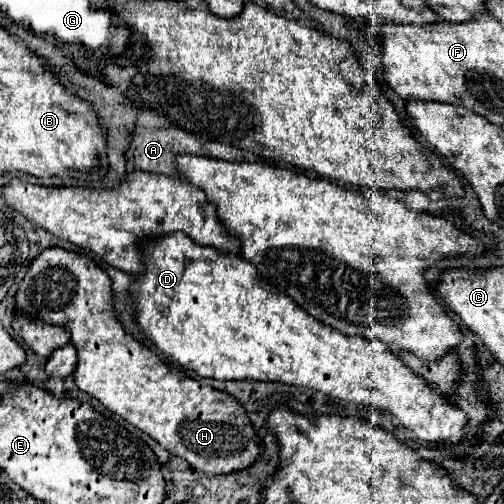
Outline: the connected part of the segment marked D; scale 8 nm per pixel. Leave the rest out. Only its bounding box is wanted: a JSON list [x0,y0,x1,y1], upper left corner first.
[132,233,468,445]

